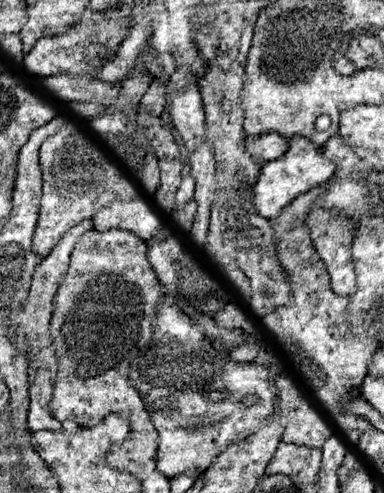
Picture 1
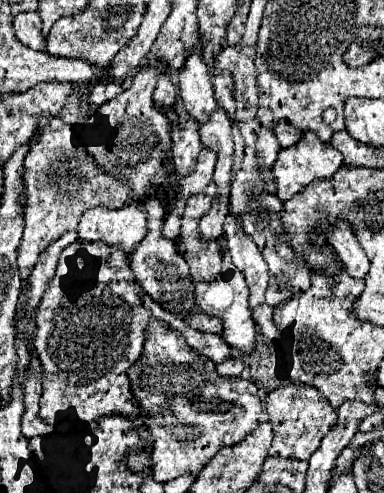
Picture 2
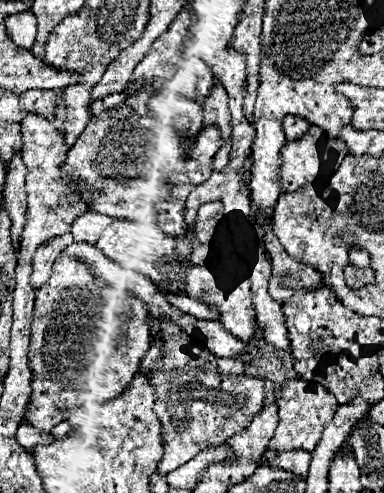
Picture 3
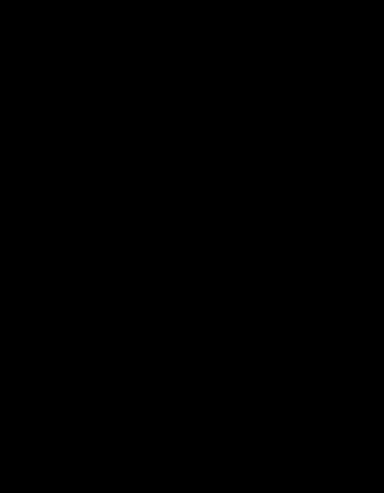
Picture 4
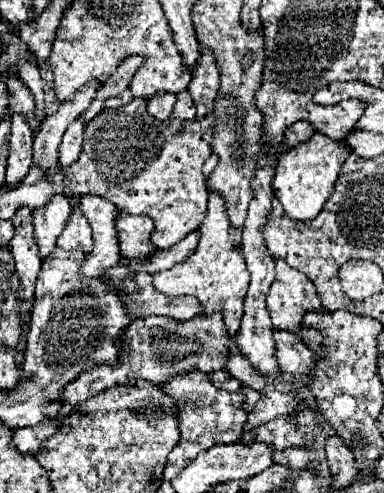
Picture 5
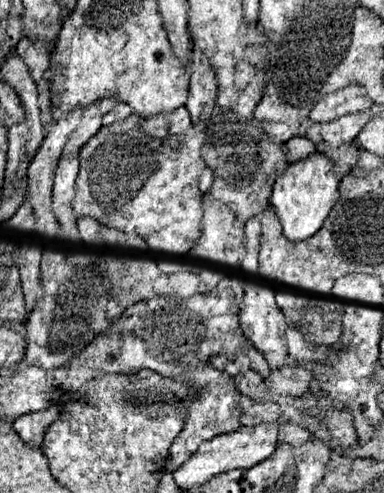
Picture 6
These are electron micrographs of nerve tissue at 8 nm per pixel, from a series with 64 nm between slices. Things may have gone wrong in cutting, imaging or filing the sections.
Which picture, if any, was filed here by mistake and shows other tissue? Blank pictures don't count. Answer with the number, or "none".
none

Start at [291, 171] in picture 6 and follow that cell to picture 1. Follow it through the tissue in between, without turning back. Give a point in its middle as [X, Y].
[292, 175]

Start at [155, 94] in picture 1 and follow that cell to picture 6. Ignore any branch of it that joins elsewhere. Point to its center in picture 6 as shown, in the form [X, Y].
[155, 127]

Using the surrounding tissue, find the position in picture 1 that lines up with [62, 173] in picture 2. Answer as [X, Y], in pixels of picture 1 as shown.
[78, 158]

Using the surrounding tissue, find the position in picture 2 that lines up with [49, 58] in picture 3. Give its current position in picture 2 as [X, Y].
[52, 50]

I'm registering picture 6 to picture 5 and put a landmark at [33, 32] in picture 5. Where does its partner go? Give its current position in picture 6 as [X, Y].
[31, 44]

